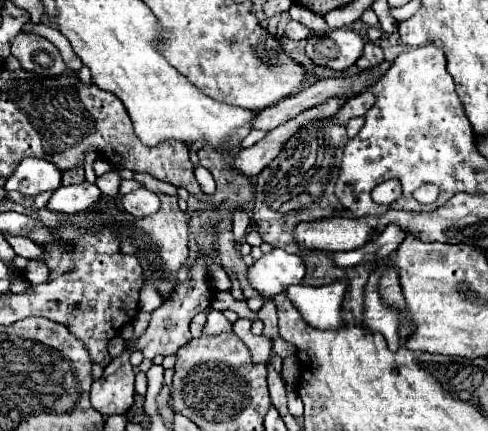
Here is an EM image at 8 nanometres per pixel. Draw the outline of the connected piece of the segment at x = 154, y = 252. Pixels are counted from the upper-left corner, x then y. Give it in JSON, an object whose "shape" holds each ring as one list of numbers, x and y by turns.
{"shape":[[158,194,160,196,160,210,154,216,148,218,134,218,118,208,106,208,104,200,98,202,100,208,90,208,72,216,66,216,68,222,72,222,78,230,82,232,90,232,96,234,102,228,112,228,118,238,120,238,120,250,124,254,136,254,136,258,142,264,146,282,152,284,158,294,168,300,174,294,174,288,178,284,178,270,186,264,188,258,188,222,186,222,186,214,178,208,178,200,174,196,166,196,166,194]]}

